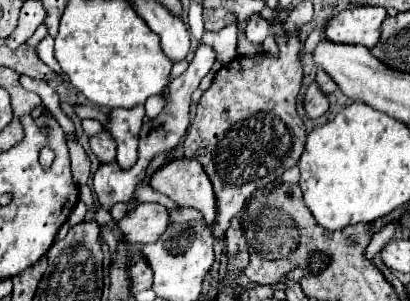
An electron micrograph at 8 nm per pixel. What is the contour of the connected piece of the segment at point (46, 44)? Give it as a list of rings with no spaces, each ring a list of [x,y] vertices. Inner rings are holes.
[[[47,35],[39,44],[36,46],[36,53],[39,58],[49,66],[56,74],[59,74],[63,80],[64,85],[68,90],[72,90],[70,82],[65,77],[65,74],[62,74],[62,70],[54,57],[54,38],[50,35]]]

